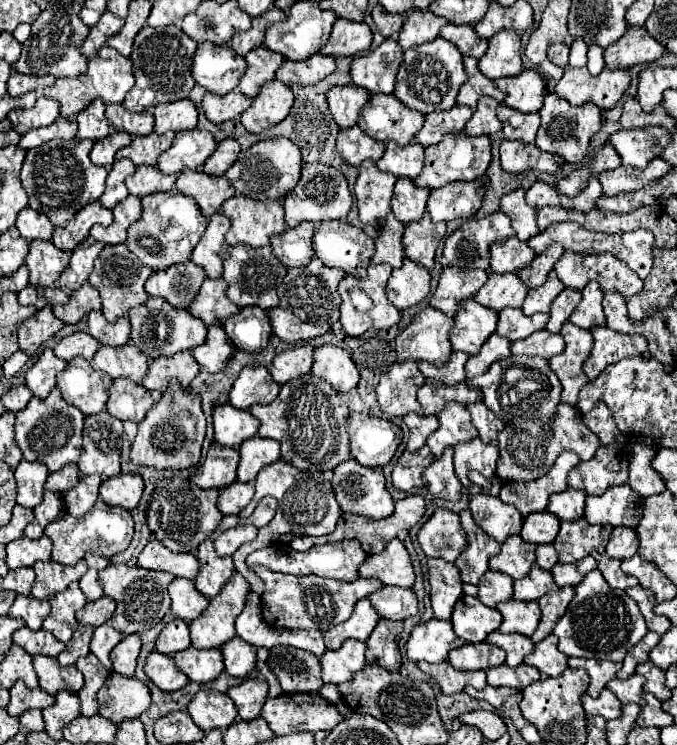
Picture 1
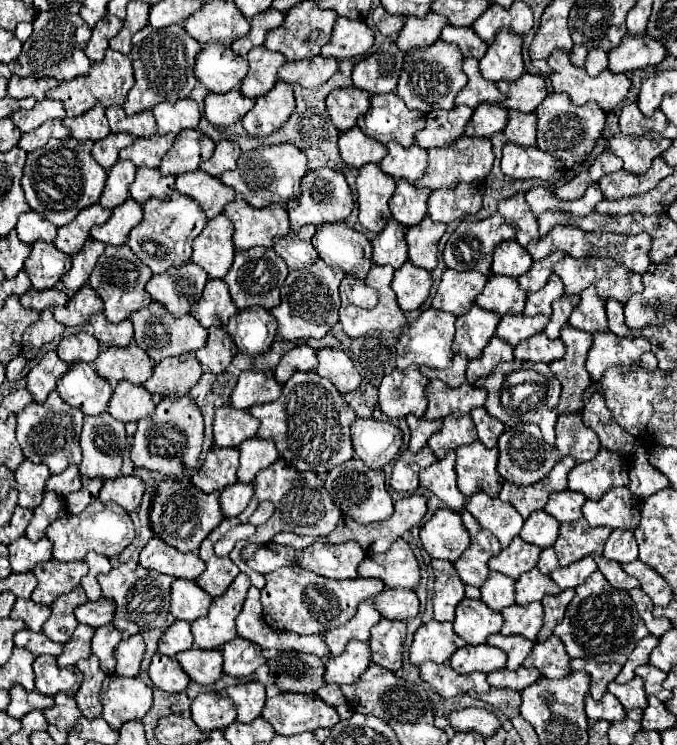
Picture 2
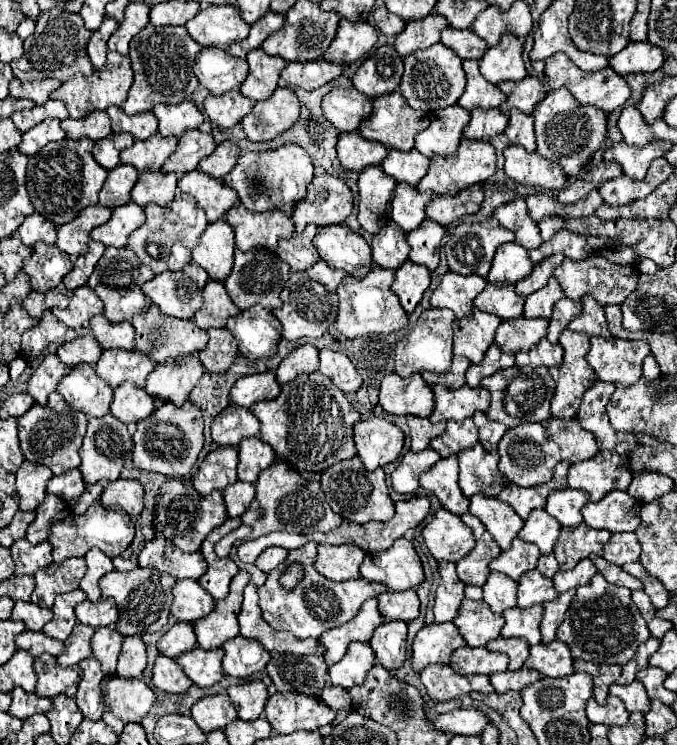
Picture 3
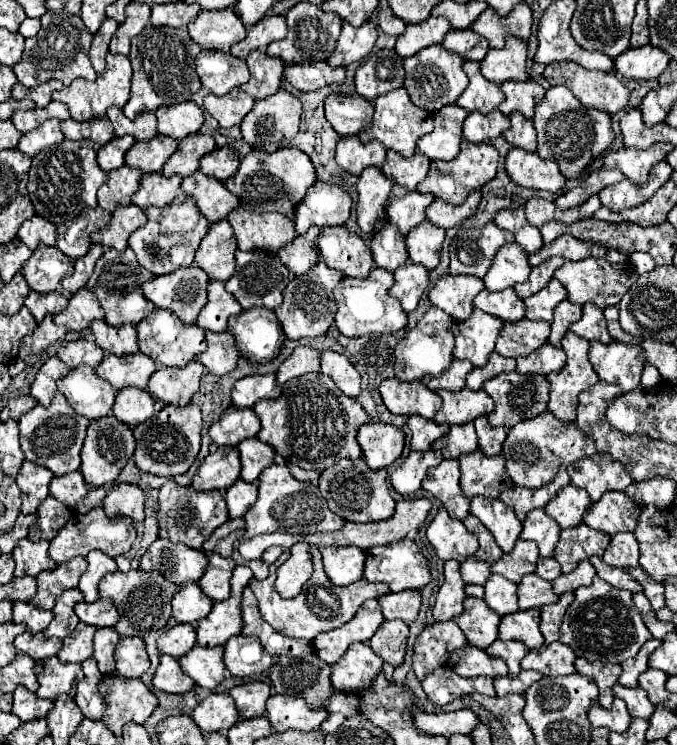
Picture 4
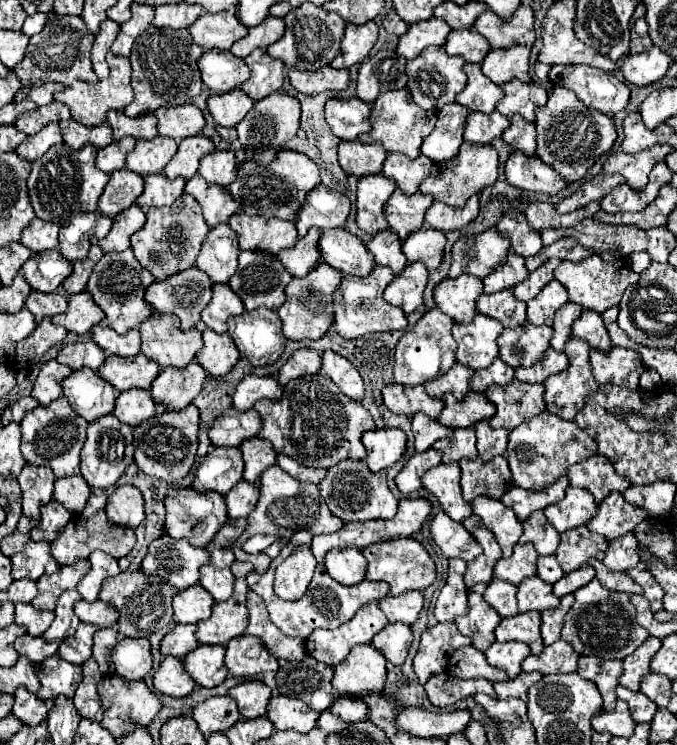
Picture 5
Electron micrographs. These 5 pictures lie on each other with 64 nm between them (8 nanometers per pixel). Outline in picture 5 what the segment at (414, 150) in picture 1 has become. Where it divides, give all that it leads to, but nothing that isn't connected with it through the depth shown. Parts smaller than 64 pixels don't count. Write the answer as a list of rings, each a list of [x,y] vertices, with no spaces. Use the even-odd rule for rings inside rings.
[[[388,154],[384,160],[382,174],[386,178],[394,178],[404,194],[414,194],[418,192],[420,182],[428,176],[430,168],[432,162],[426,156],[418,156],[410,160],[404,154]]]

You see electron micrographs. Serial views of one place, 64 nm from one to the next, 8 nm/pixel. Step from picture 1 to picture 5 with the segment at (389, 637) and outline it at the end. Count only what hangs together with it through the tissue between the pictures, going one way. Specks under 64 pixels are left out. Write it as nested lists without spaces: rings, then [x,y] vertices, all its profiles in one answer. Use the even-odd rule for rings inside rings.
[[[388,624],[388,626],[384,626],[384,630],[380,630],[372,638],[372,646],[378,652],[382,652],[388,662],[392,662],[394,666],[400,666],[408,656],[408,648],[410,648],[412,640],[414,640],[414,636],[412,636],[410,626]]]

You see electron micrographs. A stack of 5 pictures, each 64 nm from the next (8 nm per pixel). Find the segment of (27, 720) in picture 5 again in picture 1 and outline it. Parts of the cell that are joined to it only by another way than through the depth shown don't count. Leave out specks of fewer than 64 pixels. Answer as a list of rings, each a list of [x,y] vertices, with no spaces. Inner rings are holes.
[[[16,684],[10,688],[10,704],[6,708],[6,712],[10,716],[20,716],[22,712],[30,710],[30,708],[38,708],[38,710],[44,710],[48,706],[54,704],[54,696],[46,694],[46,692],[40,692],[40,688],[26,688],[24,684]]]

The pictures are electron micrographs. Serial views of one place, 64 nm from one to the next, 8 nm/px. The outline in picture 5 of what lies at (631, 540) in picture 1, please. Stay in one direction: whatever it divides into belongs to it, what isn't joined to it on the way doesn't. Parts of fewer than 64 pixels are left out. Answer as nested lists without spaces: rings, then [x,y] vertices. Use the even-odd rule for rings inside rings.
[[[630,532],[630,534],[626,534],[622,538],[616,538],[608,544],[606,558],[602,562],[612,572],[626,572],[640,562],[638,556],[636,556],[636,548],[638,548],[638,540]]]

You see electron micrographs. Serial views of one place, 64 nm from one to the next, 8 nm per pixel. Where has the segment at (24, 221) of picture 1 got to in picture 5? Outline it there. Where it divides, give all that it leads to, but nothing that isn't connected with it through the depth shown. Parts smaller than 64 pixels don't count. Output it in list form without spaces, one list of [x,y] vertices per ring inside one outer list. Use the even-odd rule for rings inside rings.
[[[34,218],[24,230],[24,236],[20,238],[20,242],[34,254],[44,252],[44,250],[56,250],[58,232],[60,232],[60,224]]]

